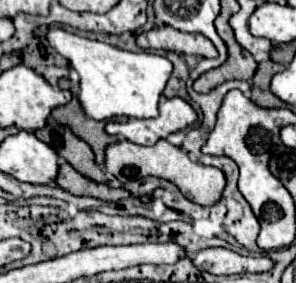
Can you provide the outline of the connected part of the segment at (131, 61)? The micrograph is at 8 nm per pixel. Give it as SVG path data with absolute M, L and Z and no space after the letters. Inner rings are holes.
M47 27L49 45L63 55L71 67L81 77L79 103L87 117L91 119L111 119L111 117L137 117L147 119L157 115L157 103L171 77L173 65L167 57L157 53L131 53L101 41L91 41L69 33L61 27Z

